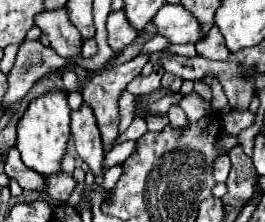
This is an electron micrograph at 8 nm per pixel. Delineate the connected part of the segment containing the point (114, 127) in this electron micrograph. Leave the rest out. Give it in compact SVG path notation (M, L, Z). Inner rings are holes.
M138 54L130 62L124 62L124 64L117 66L108 66L108 68L104 68L104 72L96 72L96 74L88 74L88 76L78 76L70 68L64 68L62 70L62 80L64 80L66 90L68 92L80 90L84 102L90 104L90 108L94 110L94 116L98 120L98 128L100 128L100 134L102 134L102 142L104 142L106 152L112 148L112 142L118 136L118 98L120 98L120 92L128 86L128 82L132 78L136 78L140 74L140 70L142 70L142 66L146 62L148 62L148 54Z

